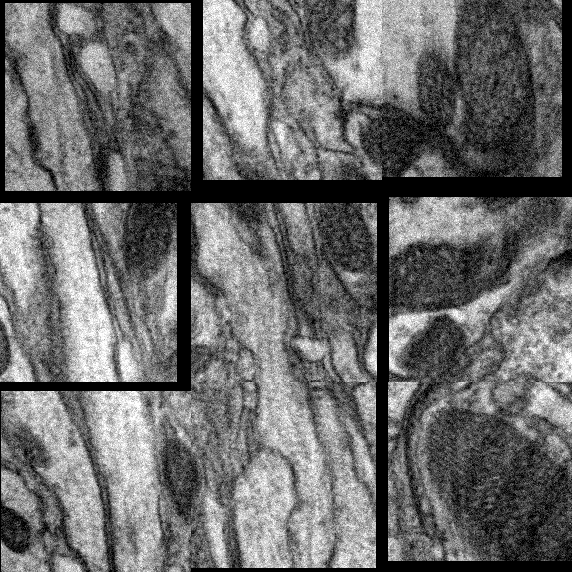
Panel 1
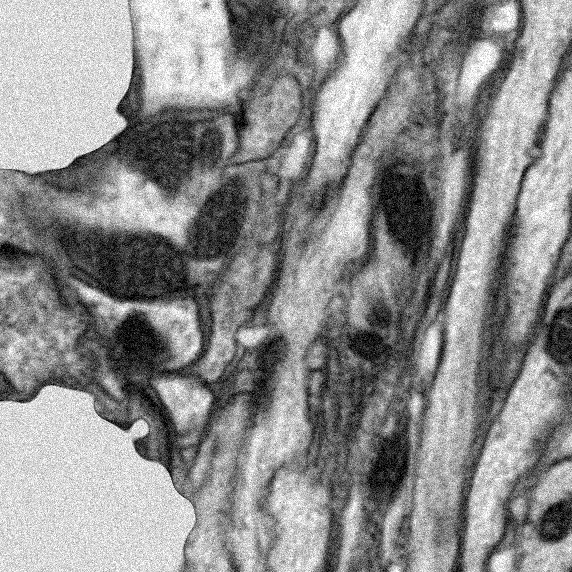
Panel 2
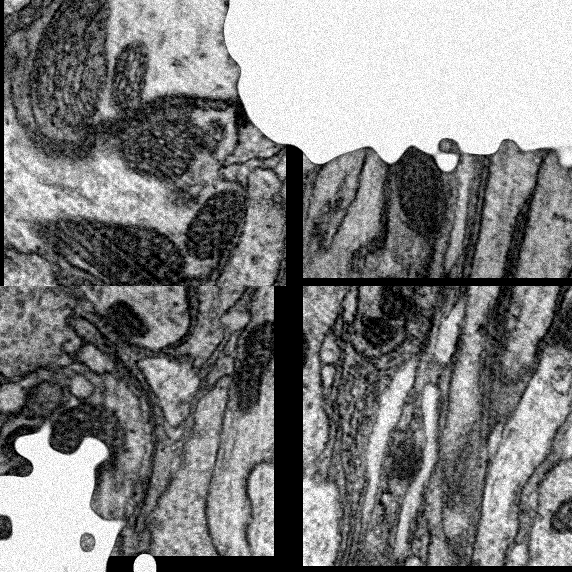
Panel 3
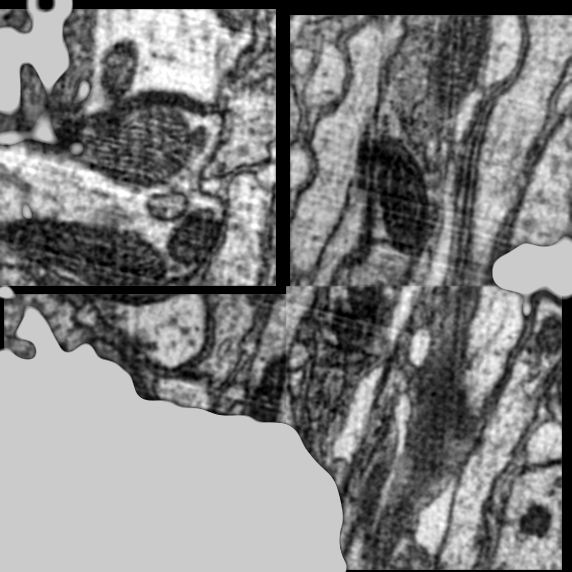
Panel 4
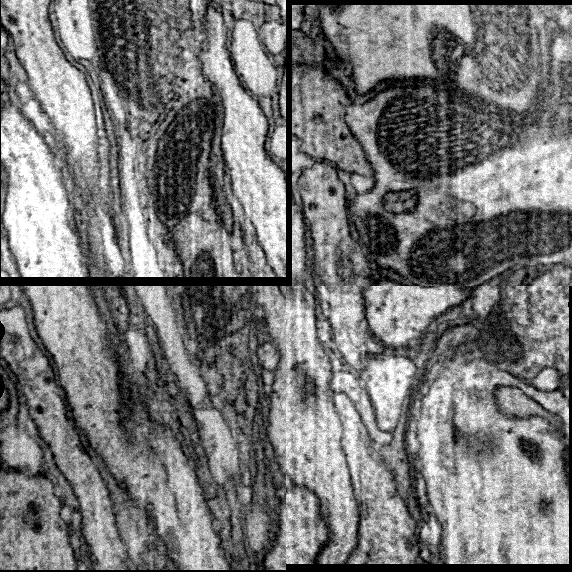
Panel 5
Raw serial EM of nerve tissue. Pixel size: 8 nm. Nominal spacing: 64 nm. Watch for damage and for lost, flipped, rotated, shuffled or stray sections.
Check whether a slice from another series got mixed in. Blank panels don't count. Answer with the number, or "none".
none

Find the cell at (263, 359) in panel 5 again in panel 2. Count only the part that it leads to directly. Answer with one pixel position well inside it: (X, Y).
(318, 355)

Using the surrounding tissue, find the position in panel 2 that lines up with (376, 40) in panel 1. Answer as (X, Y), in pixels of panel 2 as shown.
(207, 51)

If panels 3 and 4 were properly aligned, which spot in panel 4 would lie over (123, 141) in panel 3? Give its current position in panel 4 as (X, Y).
(110, 151)

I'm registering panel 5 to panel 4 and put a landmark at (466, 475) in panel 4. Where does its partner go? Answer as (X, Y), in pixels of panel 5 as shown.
(93, 475)

